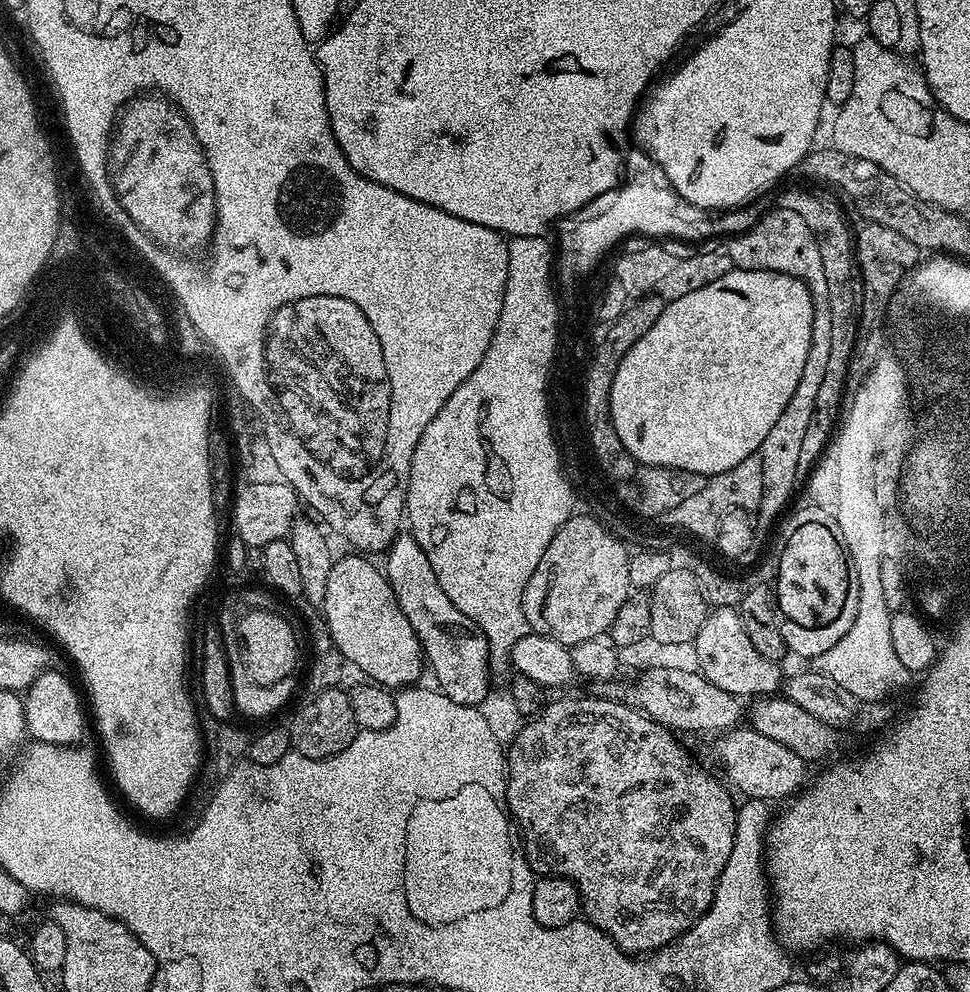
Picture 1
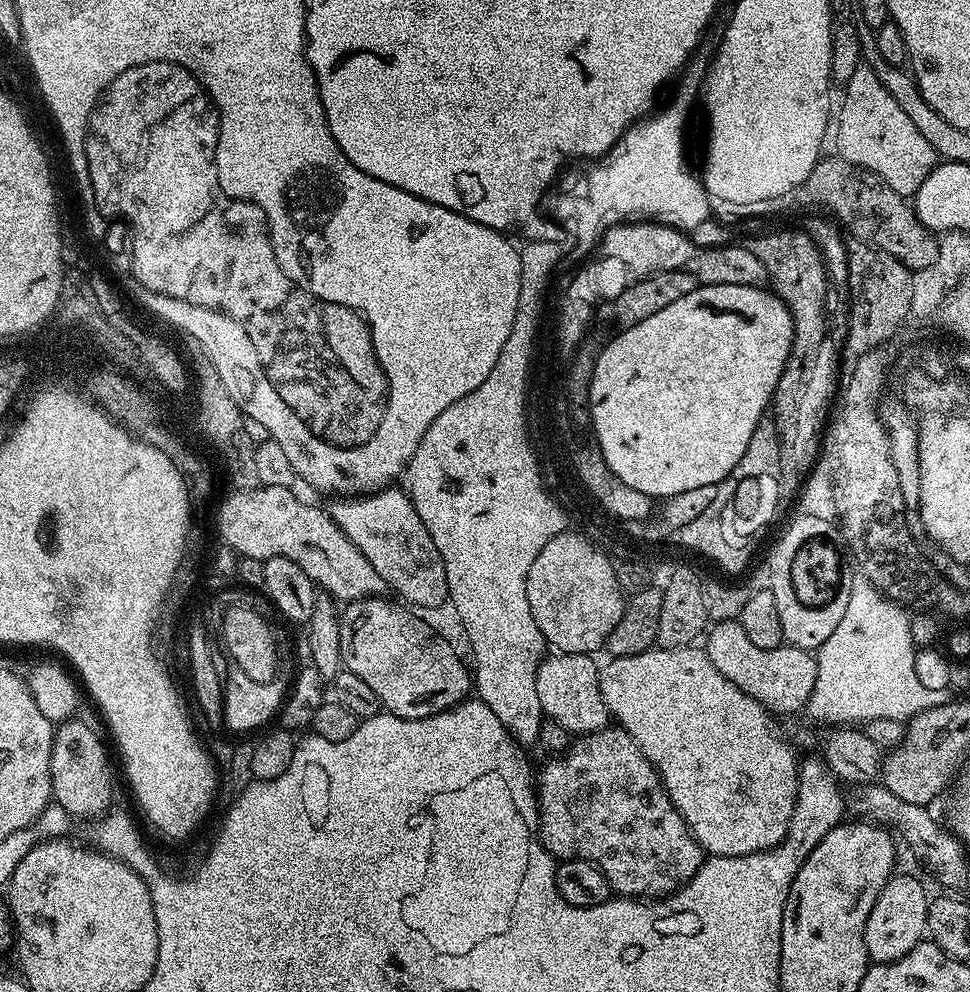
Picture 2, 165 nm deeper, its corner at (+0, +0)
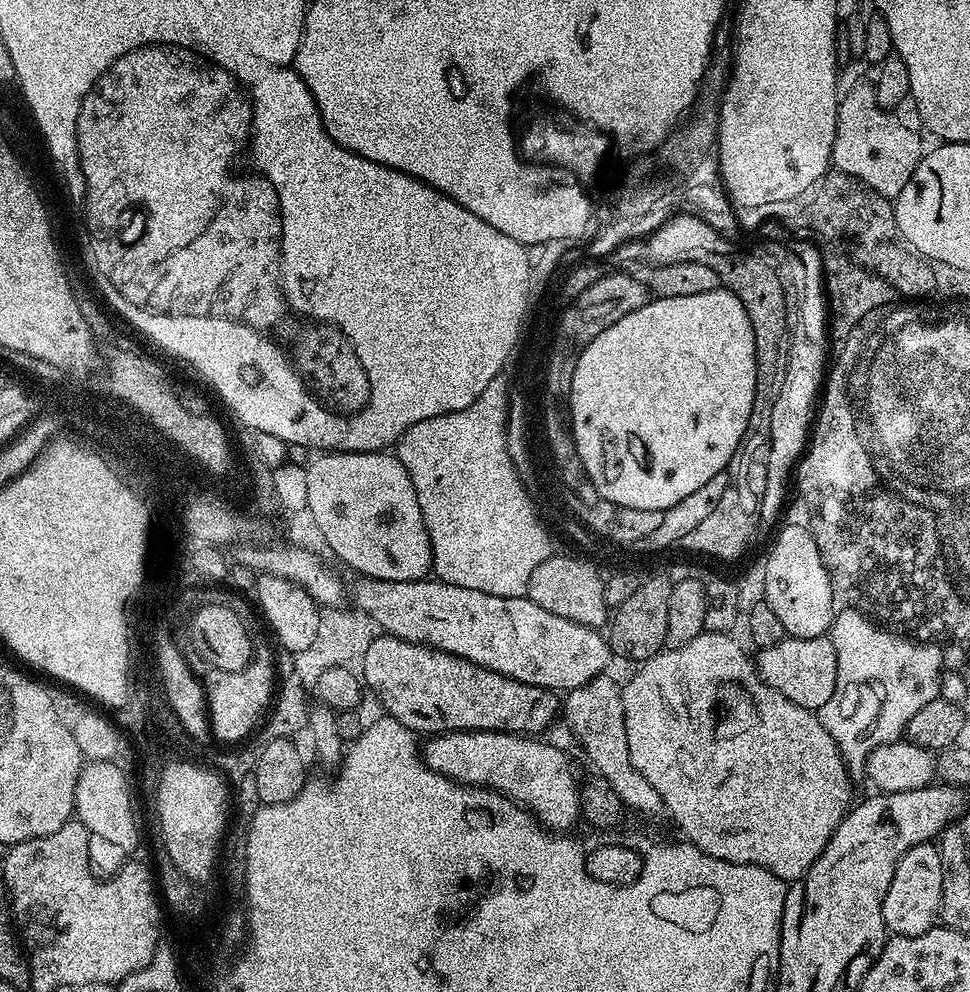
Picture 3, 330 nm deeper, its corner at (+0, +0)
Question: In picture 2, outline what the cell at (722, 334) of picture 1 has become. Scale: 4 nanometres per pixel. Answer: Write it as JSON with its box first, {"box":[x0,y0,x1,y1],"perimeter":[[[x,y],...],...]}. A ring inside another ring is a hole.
{"box":[587,284,794,498],"perimeter":[[[700,284],[684,298],[678,298],[670,306],[662,306],[662,310],[650,318],[644,318],[636,325],[616,332],[617,336],[596,353],[596,365],[593,378],[589,384],[587,415],[590,417],[592,433],[601,448],[602,457],[618,479],[627,486],[640,490],[642,494],[653,498],[667,498],[674,494],[682,494],[686,490],[708,490],[719,485],[720,480],[730,474],[736,461],[742,458],[744,445],[750,442],[752,430],[769,411],[773,403],[772,395],[778,392],[779,373],[783,372],[788,357],[794,352],[792,335],[794,326],[790,318],[790,310],[775,292],[764,286],[726,286],[725,284]]]}

